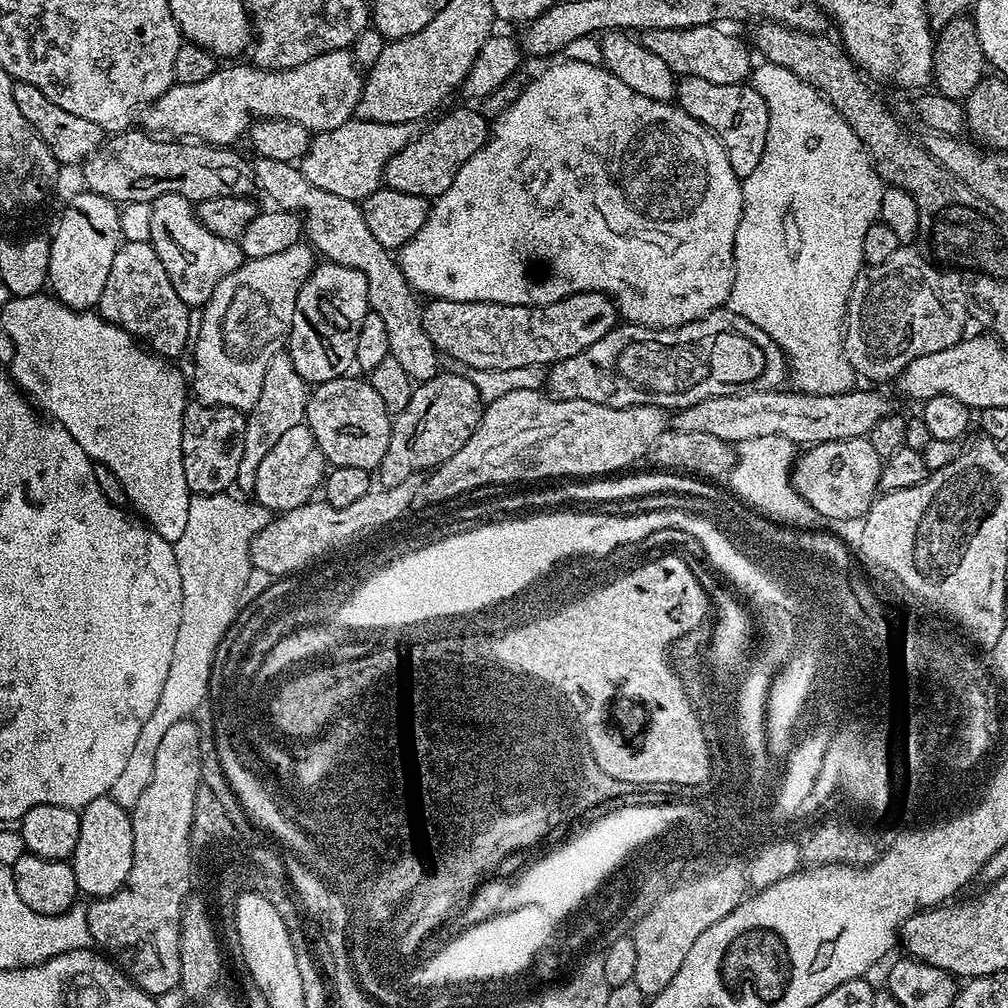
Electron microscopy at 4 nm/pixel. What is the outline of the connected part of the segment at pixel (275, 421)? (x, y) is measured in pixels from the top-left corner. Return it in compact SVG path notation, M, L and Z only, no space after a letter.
M282 350L278 354L274 354L274 358L270 358L270 366L266 366L262 394L258 394L258 402L254 402L254 406L246 416L244 453L242 462L238 466L235 483L237 489L241 488L241 490L239 489L241 493L252 492L254 478L258 474L258 462L262 462L262 458L266 458L270 446L274 446L274 442L278 442L278 438L282 438L282 434L286 434L286 430L305 423L304 415L309 395L310 386L302 378L302 374L298 374L298 370L294 370L294 362L289 358L287 351Z

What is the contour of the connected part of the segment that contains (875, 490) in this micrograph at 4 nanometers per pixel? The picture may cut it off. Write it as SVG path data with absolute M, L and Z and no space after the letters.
M846 438L813 444L799 453L794 464L792 483L800 497L816 511L817 517L828 520L859 521L880 492L882 457L867 438Z

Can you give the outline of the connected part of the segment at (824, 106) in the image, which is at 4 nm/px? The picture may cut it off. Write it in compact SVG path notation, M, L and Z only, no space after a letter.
M760 62L751 71L750 83L768 107L768 129L766 130L766 150L762 150L762 159L758 161L758 167L749 176L743 177L740 189L742 190L742 218L738 224L738 230L734 236L734 286L730 290L730 298L727 307L742 318L754 322L758 330L766 330L774 342L782 349L788 362L791 387L797 392L809 392L812 396L822 394L842 394L853 391L854 382L858 377L855 370L844 353L844 320L848 316L848 303L854 282L858 274L865 267L862 254L862 241L866 238L866 230L880 219L880 207L882 206L882 194L886 187L880 175L872 167L872 159L868 157L868 151L863 142L850 130L846 118L838 114L838 110L824 97L814 86L802 82L798 74L790 74L777 64Z

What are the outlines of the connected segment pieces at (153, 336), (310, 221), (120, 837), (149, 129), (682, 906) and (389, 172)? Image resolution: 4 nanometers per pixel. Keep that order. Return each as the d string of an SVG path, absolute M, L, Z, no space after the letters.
M144 238L125 239L114 254L110 275L102 289L98 314L106 322L147 342L155 355L165 358L177 358L176 356L183 354L184 347L187 344L189 347L190 333L194 328L193 317L192 320L188 317L188 304L178 298L174 285L170 282L170 274L166 274L166 266L162 266L162 258L158 258L151 243Z
M261 156L253 157L250 163L257 187L275 203L273 205L277 209L302 214L305 237L319 255L324 255L321 257L329 263L350 266L366 278L368 307L385 323L386 334L389 335L389 355L401 363L413 381L429 380L436 376L440 368L440 354L422 330L419 297L406 282L393 253L371 233L363 207L355 200L341 198L338 194L327 193L314 186L296 164Z
M111 795L94 798L79 813L78 846L74 846L70 857L76 887L88 898L109 896L123 886L126 874L130 874L130 862L134 858L132 817L129 809L118 806Z
M339 48L338 50L330 50L326 54L318 54L318 58L310 58L310 62L302 62L302 66L294 66L290 70L278 70L277 72L270 72L267 68L257 68L251 63L236 64L240 62L232 62L229 68L224 66L217 67L214 74L210 74L210 78L204 79L203 82L190 82L189 84L172 85L170 90L166 90L166 94L162 94L162 98L158 98L150 105L147 105L139 113L138 120L141 120L143 131L149 134L155 134L161 138L187 138L192 142L203 142L206 144L219 144L221 146L232 146L237 142L236 139L243 137L248 129L252 126L254 120L289 120L290 122L298 122L302 126L306 126L309 132L315 134L317 132L325 132L326 130L334 130L334 126L342 126L350 119L353 119L356 107L360 101L360 95L364 89L364 76L362 69L357 64L351 51L347 48Z
M720 872L720 876L708 876L708 880L696 880L696 884L688 884L688 888L679 888L665 896L657 904L653 916L640 925L635 940L634 978L632 983L642 990L646 998L657 996L670 982L674 982L674 974L686 962L686 954L690 954L690 946L698 942L698 934L710 930L714 922L726 918L738 907L745 894L741 891L739 872Z
M475 107L456 108L453 112L446 113L437 124L425 127L420 135L415 136L406 146L402 146L402 150L398 150L398 154L394 154L390 162L386 162L384 184L394 190L402 190L402 194L418 194L425 198L440 196L449 188L450 182L454 182L454 174L462 170L462 162L474 158L474 154L482 150L482 146L488 141L489 131L490 122Z

